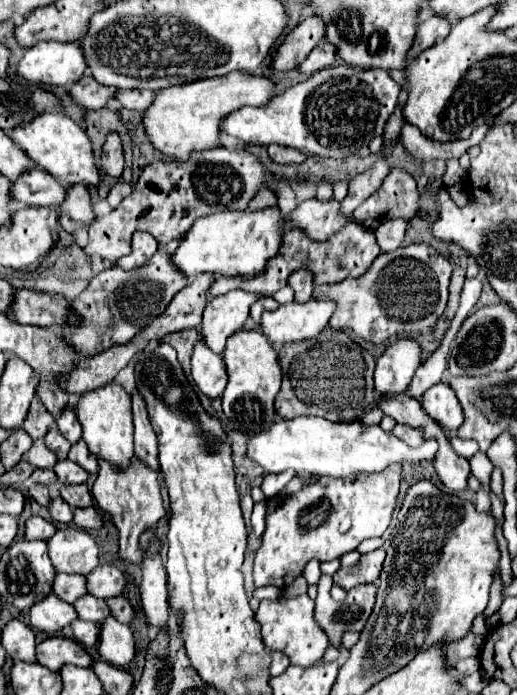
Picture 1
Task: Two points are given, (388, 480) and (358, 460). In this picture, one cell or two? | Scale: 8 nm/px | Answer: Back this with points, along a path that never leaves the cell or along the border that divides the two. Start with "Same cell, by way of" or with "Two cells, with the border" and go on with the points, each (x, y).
Two cells, with the border (316, 478), (332, 477), (346, 479), (356, 474), (383, 472), (392, 464), (401, 464), (403, 467)

